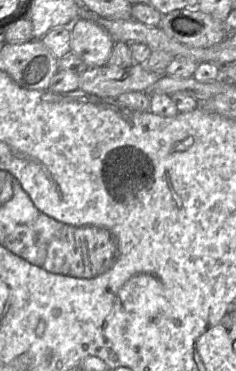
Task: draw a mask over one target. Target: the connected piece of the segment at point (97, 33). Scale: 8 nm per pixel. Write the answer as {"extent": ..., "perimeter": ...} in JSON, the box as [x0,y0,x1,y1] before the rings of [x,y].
{"extent":[70,16,115,68],"perimeter":[[[87,16],[78,17],[71,25],[70,49],[88,68],[107,64],[115,41],[109,33]]]}

